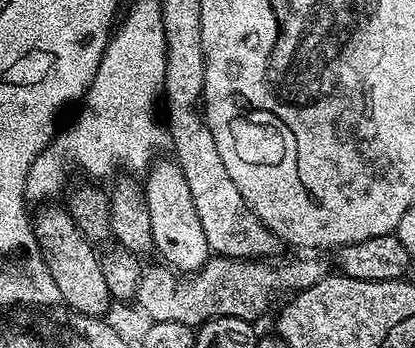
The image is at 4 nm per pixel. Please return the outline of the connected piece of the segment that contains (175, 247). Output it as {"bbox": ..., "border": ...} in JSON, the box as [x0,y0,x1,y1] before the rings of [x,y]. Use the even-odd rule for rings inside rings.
{"bbox":[141,159,209,274],"border":[[[174,159],[150,161],[146,169],[147,181],[141,187],[145,194],[145,206],[149,210],[149,230],[153,230],[154,251],[164,265],[180,274],[190,274],[202,268],[209,258],[209,249],[205,242],[205,229],[201,227],[201,217],[197,215],[197,206],[193,206],[193,194],[189,194],[189,182]]]}

